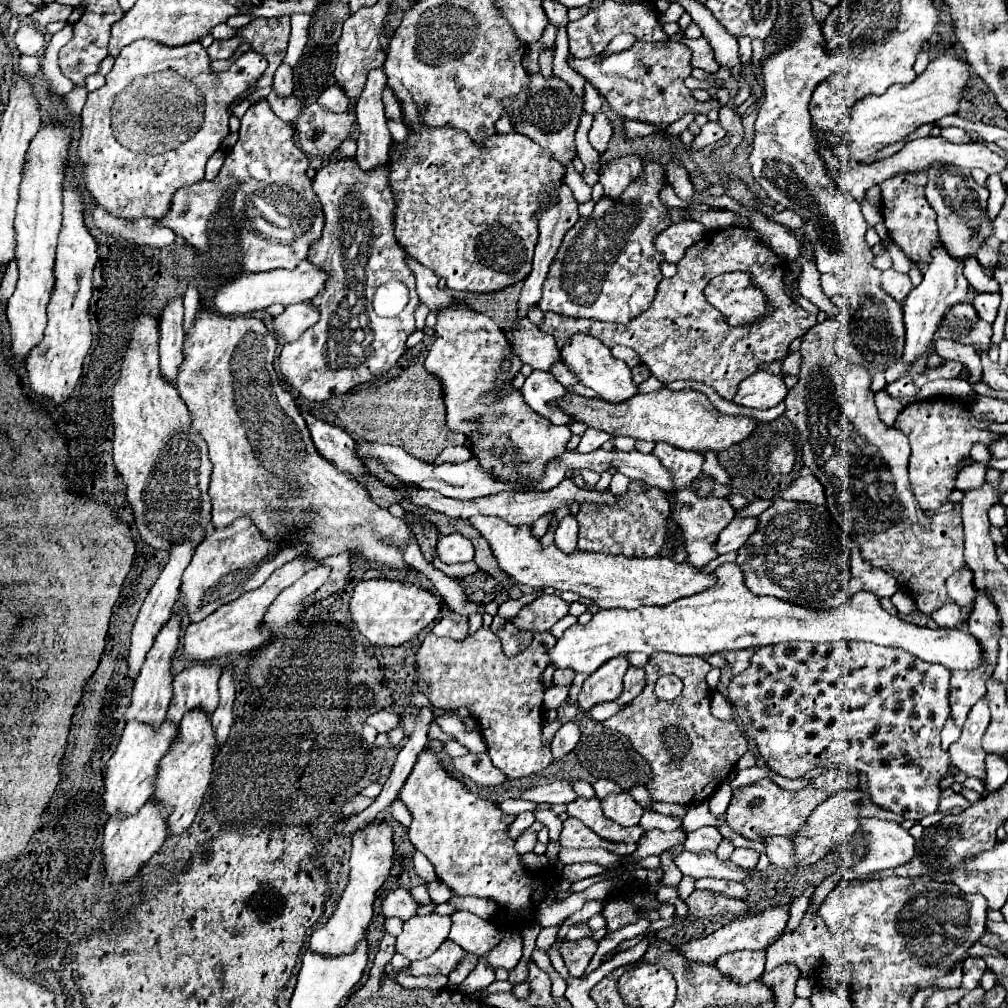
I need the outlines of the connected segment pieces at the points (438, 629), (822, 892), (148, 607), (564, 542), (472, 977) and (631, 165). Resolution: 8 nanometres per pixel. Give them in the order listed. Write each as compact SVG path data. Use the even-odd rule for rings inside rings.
M448 610L442 616L442 620L438 620L434 624L432 632L436 636L448 636L448 638L454 638L454 640L464 640L468 636L468 618Z
M864 818L860 822L860 828L864 832L864 842L866 842L866 858L857 865L847 868L845 865L840 866L833 875L825 879L814 891L810 898L810 912L816 912L819 909L819 901L824 901L826 896L833 890L834 886L840 879L852 880L862 878L870 872L884 870L884 868L898 868L908 864L914 858L914 838L906 828L902 828L898 822L886 822L878 818Z
M184 542L184 544L176 544L176 548L170 550L170 560L168 564L164 566L162 574L158 576L156 584L150 588L142 608L140 608L140 614L134 622L134 628L132 628L132 636L130 636L130 652L128 652L128 678L134 680L138 674L140 674L140 666L144 662L144 656L146 652L150 650L158 630L170 620L172 616L172 610L174 610L174 604L176 604L176 594L178 594L178 588L180 588L180 578L184 574L184 566L188 566L188 558L192 558L192 550L194 546L190 542Z
M566 516L558 530L554 532L556 534L556 546L564 552L564 554L572 554L576 552L578 541L578 523L572 516Z
M479 958L479 962L471 974L463 981L458 989L464 994L470 995L476 990L487 987L494 981L494 970Z
M626 156L610 162L600 174L600 184L604 186L606 198L618 200L622 192L642 174L642 170L642 160L638 156Z

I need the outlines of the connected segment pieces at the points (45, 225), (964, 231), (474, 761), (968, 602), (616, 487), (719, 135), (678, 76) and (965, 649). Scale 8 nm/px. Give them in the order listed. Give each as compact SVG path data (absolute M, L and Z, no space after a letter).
M46 126L30 142L28 158L22 170L20 202L16 212L16 260L20 268L18 286L12 294L6 318L10 324L10 352L16 360L26 362L32 348L38 346L46 330L46 306L54 290L56 244L62 220L62 180L70 132L64 126Z
M932 166L932 170L928 170L926 198L938 214L940 240L946 252L952 258L958 258L962 262L970 256L976 256L978 250L984 246L984 240L992 234L994 228L994 220L988 218L988 210L986 210L988 190L976 184L968 168Z
M466 754L462 758L452 758L452 764L462 776L474 780L480 786L496 786L506 780L506 776L492 766L488 754Z
M964 570L952 574L948 578L948 596L962 608L962 618L968 618L968 606L972 606L972 598L976 596L976 588L972 586L972 572Z
M616 472L612 476L612 482L610 482L610 492L612 494L626 494L628 486L630 486L630 478L624 476L624 474L620 474L620 472Z
M708 121L702 126L701 132L694 138L692 150L702 150L703 148L721 140L726 133L727 132L725 132L718 121Z
M636 42L632 48L624 52L610 54L602 62L596 58L576 60L570 58L568 64L576 68L598 92L604 96L614 112L628 120L638 120L654 126L668 126L680 120L684 114L708 114L710 110L718 110L718 100L698 102L692 98L692 90L684 86L684 78L690 76L690 48L682 42Z
M726 562L716 568L718 584L700 594L676 600L668 606L640 606L640 610L600 610L588 624L574 624L564 630L562 638L548 650L554 668L570 668L574 672L592 674L608 658L628 652L672 652L706 656L714 652L746 650L778 642L840 642L862 640L890 648L900 648L912 656L942 664L948 670L976 670L982 666L984 648L968 630L928 628L900 620L882 608L880 598L870 592L850 596L844 606L834 610L814 610L792 604L774 596L756 596L744 584L744 572L736 562Z

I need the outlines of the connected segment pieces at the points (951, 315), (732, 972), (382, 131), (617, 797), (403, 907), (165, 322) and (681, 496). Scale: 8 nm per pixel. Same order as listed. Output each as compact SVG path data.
M960 304L954 306L954 310L948 310L944 322L940 324L938 336L960 344L970 344L976 350L982 350L990 344L992 324L980 322L972 304Z
M740 950L740 952L728 952L724 954L718 962L716 968L734 984L748 984L754 978L760 978L764 972L764 962L766 962L766 952L750 952L750 950Z
M376 68L368 74L360 102L356 104L356 124L360 126L356 160L360 168L372 170L388 162L388 152L392 146L392 136L384 118L382 94L388 86L384 68Z
M610 792L602 798L602 810L610 820L622 826L636 826L644 814L642 806L628 792Z
M396 888L382 898L384 916L398 916L400 920L408 920L408 918L416 916L416 910L418 910L416 900L404 888Z
M178 296L170 302L160 318L160 374L166 382L176 386L176 374L182 364L182 344L184 344L184 330L182 330L182 298Z
M702 473L697 478L690 490L680 490L672 496L672 520L678 524L680 534L682 534L682 548L686 552L686 562L694 566L706 566L712 558L718 554L712 550L712 542L716 542L718 534L732 522L736 510L728 504L728 500L702 500L696 496L696 490Z

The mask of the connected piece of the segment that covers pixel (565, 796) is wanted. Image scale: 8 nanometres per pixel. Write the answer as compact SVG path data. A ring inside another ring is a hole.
M554 780L552 784L544 784L544 786L534 786L528 788L520 794L522 800L530 800L530 802L544 802L544 804L566 804L576 800L576 794L572 790L572 786L566 780Z

